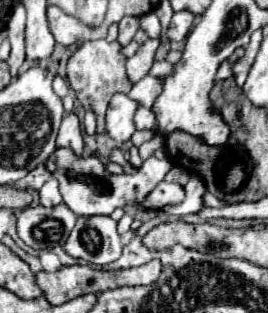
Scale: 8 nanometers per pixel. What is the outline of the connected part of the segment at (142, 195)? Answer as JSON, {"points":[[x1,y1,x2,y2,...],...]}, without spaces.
{"points":[[55,148,55,152,45,162,45,168,59,180,63,202,77,216,87,218,97,214,111,214,115,208,125,208,129,204,141,204,172,167,169,158,157,160,155,156,151,156,135,174,111,174,97,156,77,156,71,148]]}

